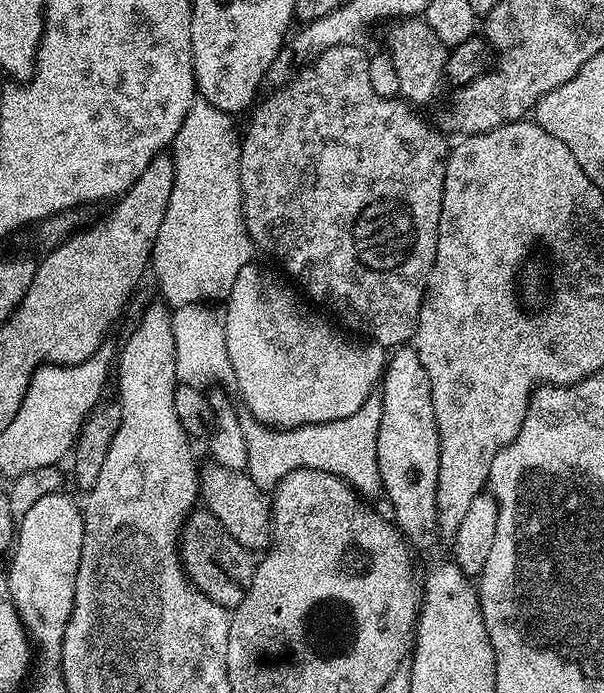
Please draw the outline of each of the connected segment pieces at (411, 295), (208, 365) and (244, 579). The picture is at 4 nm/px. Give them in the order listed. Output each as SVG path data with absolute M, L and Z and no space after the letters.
M359 43L354 44L339 44L338 46L330 46L324 49L311 61L309 68L304 68L296 77L293 75L285 88L280 88L256 113L252 116L252 125L248 128L248 133L243 133L242 143L240 145L240 185L242 186L242 194L244 195L244 225L246 226L253 245L257 249L265 248L298 283L304 287L303 295L309 301L317 300L320 304L325 304L334 315L335 319L341 325L349 324L353 328L353 333L359 334L361 337L367 338L369 341L380 344L385 350L395 350L401 346L407 345L409 341L416 335L416 327L418 326L418 318L420 317L420 307L424 301L424 291L428 289L428 279L432 273L432 267L436 261L436 243L438 242L438 222L442 214L442 194L444 193L444 179L446 178L446 166L448 165L448 154L450 144L444 141L444 136L440 132L435 132L422 117L419 116L417 109L413 105L405 102L403 99L395 98L388 99L380 97L378 90L370 84L370 56L369 53L364 53L360 49Z
M211 303L182 306L172 312L174 330L174 362L179 383L207 389L208 384L233 379L232 363L226 350L226 322L224 312Z
M194 512L183 521L179 546L184 572L200 592L229 610L241 604L252 581L254 562L250 560L249 551L231 536L211 512Z

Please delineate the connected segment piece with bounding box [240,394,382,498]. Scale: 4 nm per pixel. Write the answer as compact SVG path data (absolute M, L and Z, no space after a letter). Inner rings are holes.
M379 394L369 396L368 401L354 414L334 422L307 424L302 428L271 428L269 424L261 424L259 420L255 420L251 414L244 414L240 416L240 425L242 438L246 438L248 455L246 473L265 494L277 488L290 473L309 468L342 477L361 497L381 495L382 485L378 470L378 426L382 426L382 398Z

